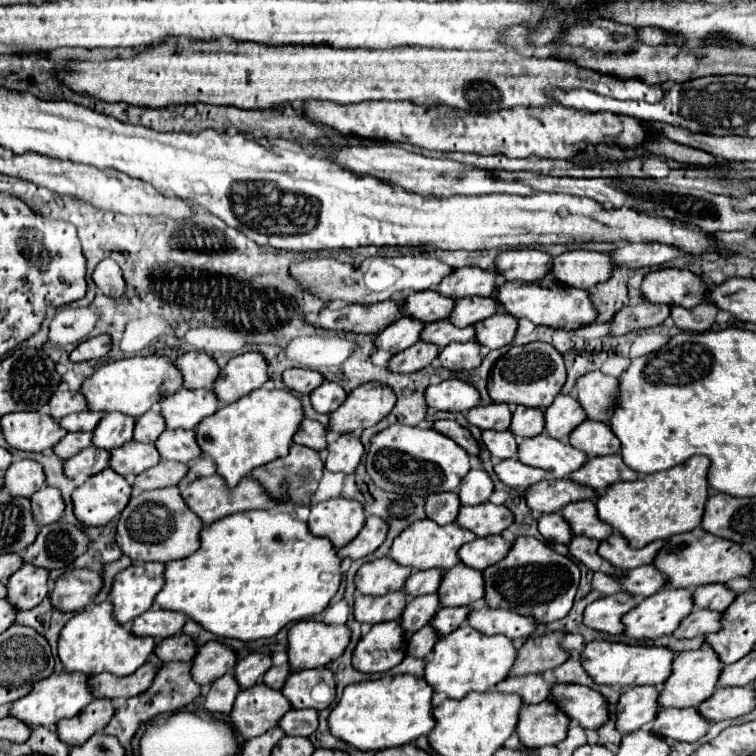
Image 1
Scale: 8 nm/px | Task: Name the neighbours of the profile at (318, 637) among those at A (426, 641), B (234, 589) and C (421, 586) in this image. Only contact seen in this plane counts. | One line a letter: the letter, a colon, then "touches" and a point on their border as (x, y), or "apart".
A: apart
B: touches (303, 619)
C: apart

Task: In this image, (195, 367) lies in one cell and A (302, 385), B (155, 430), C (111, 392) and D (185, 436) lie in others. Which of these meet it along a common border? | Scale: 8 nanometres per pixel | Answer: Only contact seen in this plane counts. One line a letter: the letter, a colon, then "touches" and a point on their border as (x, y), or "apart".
A: apart
B: apart
C: touches (177, 369)
D: apart

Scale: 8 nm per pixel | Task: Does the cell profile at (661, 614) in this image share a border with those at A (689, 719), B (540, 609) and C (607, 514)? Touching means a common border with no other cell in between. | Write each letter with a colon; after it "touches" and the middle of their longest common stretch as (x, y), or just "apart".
A: apart
B: apart
C: apart

